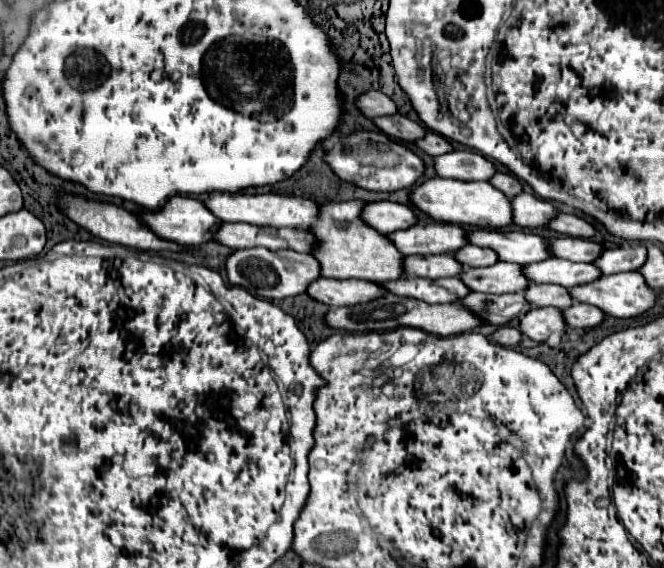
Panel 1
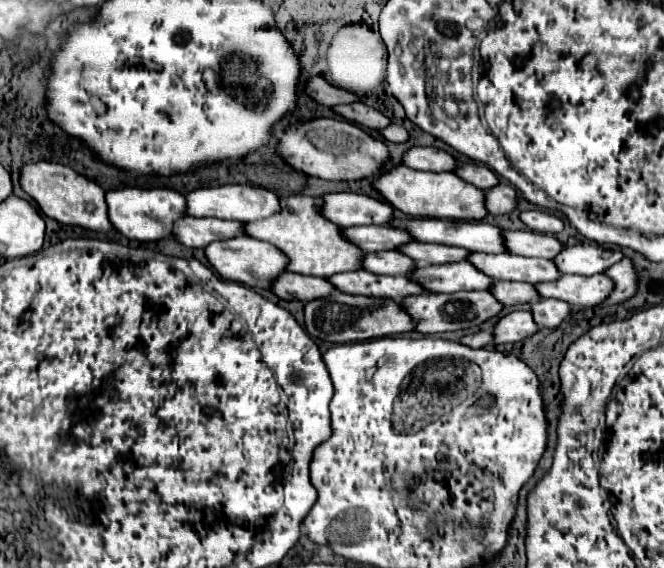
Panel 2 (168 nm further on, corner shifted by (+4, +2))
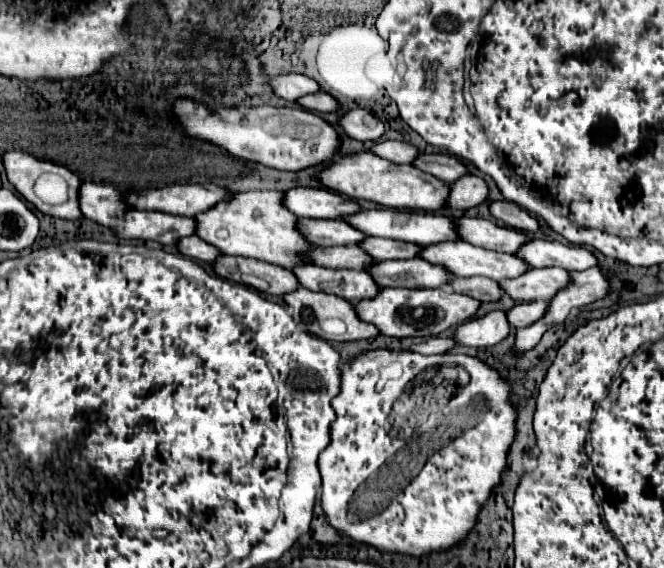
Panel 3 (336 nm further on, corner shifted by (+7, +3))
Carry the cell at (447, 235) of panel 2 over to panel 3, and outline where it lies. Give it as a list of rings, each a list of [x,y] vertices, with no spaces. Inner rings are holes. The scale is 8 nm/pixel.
[[[362,209],[362,211],[358,211],[358,215],[346,215],[346,219],[342,219],[342,221],[348,221],[352,227],[358,227],[358,231],[362,231],[364,235],[410,241],[410,243],[420,243],[420,245],[458,239],[458,235],[454,231],[454,223],[444,215],[398,211],[398,209]]]

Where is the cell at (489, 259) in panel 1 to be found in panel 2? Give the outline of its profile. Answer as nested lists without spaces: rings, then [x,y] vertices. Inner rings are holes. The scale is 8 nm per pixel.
[[[409,242],[399,248],[403,254],[413,258],[417,264],[449,264],[463,262],[469,258],[469,250],[445,244],[429,244],[429,242]]]

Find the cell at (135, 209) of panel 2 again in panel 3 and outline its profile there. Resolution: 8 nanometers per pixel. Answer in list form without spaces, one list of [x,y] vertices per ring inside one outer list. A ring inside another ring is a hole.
[[[82,183],[78,189],[78,203],[86,219],[92,219],[104,227],[114,227],[128,209],[122,203],[122,193],[102,183]]]

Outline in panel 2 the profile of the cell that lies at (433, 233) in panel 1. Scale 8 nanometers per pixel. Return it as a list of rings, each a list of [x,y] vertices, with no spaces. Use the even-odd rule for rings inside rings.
[[[361,226],[345,228],[347,240],[361,246],[363,252],[383,252],[397,250],[401,244],[413,242],[413,236],[405,228],[397,226]]]

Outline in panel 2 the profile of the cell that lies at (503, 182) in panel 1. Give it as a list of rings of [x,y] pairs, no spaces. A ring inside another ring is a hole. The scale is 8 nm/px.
[[[461,164],[455,170],[455,174],[459,174],[465,182],[471,182],[473,186],[477,186],[481,190],[487,190],[487,188],[493,188],[499,184],[497,174],[481,164]]]

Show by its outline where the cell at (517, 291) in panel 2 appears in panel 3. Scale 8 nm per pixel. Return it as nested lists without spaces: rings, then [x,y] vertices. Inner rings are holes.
[[[468,277],[468,279],[452,279],[448,283],[452,291],[458,291],[462,295],[470,295],[472,299],[478,299],[482,303],[486,301],[498,301],[502,297],[502,291],[496,281],[488,277]]]

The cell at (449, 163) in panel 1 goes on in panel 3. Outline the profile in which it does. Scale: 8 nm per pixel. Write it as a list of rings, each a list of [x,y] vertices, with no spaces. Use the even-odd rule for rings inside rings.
[[[382,141],[382,143],[372,145],[370,151],[392,163],[412,163],[418,157],[418,149],[410,147],[410,143],[402,143],[402,141]]]

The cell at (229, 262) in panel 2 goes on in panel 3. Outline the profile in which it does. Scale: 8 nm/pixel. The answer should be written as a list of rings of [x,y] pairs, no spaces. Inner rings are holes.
[[[188,235],[188,239],[178,239],[176,243],[176,249],[178,253],[182,253],[184,257],[190,257],[190,259],[200,259],[200,261],[206,261],[206,263],[212,263],[220,251],[208,243],[204,243],[200,237],[196,235]]]

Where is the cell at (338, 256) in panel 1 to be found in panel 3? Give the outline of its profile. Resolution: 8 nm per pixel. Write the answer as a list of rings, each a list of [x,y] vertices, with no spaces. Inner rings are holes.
[[[246,191],[236,193],[230,203],[218,203],[212,211],[196,215],[198,237],[228,255],[262,259],[286,269],[302,265],[302,253],[310,249],[296,229],[296,217],[284,207],[280,191]]]

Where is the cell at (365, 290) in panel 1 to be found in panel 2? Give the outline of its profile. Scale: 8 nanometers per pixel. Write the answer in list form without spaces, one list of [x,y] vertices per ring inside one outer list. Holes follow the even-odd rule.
[[[283,272],[279,280],[273,284],[273,292],[281,300],[317,300],[321,296],[329,296],[333,292],[333,286],[329,284],[327,278],[317,278],[317,276],[301,276],[295,272]]]

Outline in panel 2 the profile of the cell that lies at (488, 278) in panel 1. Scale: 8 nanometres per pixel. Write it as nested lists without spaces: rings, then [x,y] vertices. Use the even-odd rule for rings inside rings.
[[[467,260],[453,264],[427,264],[409,276],[437,294],[459,290],[489,290],[493,286],[493,278],[483,276],[483,272],[473,268],[473,264]]]

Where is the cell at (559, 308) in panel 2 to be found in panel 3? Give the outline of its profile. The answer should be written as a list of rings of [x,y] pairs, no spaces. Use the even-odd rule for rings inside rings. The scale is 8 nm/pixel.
[[[534,301],[534,303],[518,303],[514,305],[510,311],[506,311],[506,319],[512,327],[520,329],[520,327],[528,327],[534,321],[538,321],[544,311],[546,311],[548,303],[546,301]]]

